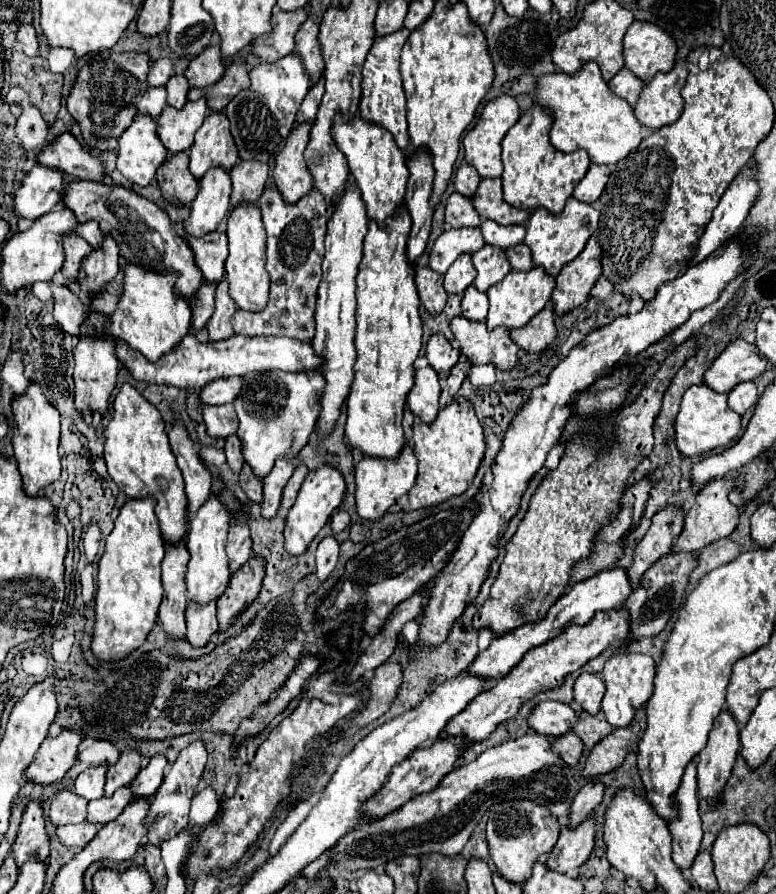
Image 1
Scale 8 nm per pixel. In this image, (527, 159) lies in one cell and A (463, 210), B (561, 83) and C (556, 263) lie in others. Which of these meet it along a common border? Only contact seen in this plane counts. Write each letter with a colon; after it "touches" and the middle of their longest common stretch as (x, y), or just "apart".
A: apart
B: touches (560, 150)
C: touches (563, 206)

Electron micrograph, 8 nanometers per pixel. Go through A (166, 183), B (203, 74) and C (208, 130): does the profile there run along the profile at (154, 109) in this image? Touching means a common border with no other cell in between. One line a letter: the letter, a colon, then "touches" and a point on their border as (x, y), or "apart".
A: apart
B: apart
C: apart

